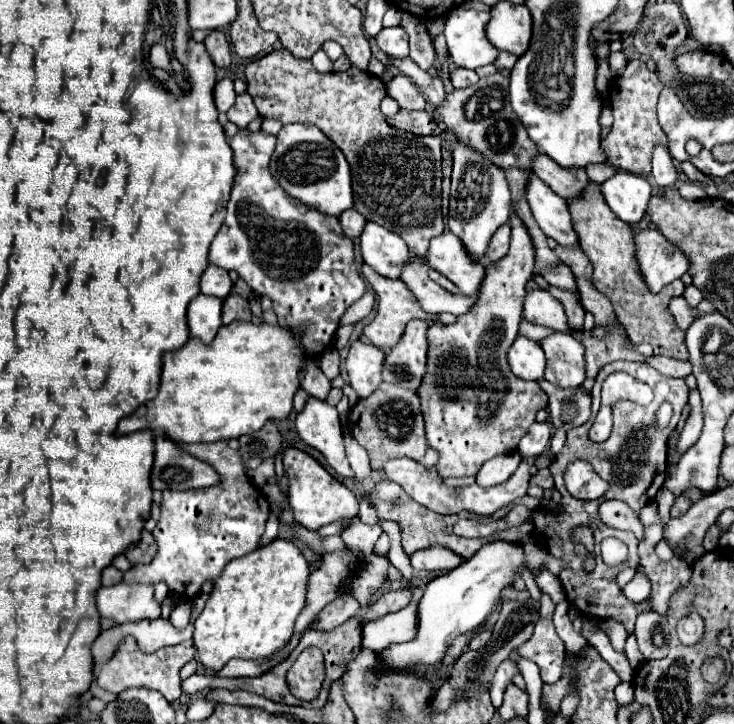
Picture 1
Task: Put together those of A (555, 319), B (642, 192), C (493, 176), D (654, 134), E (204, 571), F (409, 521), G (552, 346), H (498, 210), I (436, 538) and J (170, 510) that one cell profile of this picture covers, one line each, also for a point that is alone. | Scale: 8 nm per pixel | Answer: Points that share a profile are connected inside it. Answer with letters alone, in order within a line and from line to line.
A
B
C H
D
E J
F I
G

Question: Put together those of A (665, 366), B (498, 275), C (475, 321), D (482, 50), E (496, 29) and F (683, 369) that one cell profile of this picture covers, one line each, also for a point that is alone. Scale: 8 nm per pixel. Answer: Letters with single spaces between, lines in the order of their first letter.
A F
B C
D
E

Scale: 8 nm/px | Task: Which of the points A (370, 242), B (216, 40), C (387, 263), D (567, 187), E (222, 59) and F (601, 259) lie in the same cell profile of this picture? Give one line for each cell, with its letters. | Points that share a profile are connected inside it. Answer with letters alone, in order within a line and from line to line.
A C
B E
D
F

